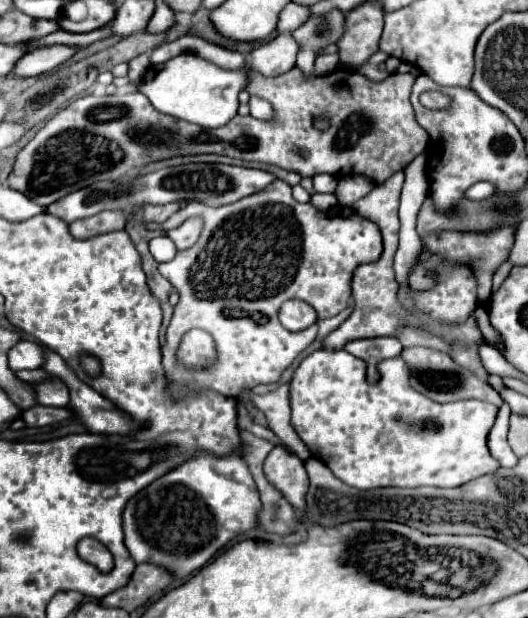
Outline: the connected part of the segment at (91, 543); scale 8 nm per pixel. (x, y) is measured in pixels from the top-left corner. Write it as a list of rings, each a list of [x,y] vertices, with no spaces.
[[[84,537],[82,543],[78,543],[78,553],[84,561],[89,561],[100,571],[110,571],[113,568],[113,557],[110,551],[98,539]]]

